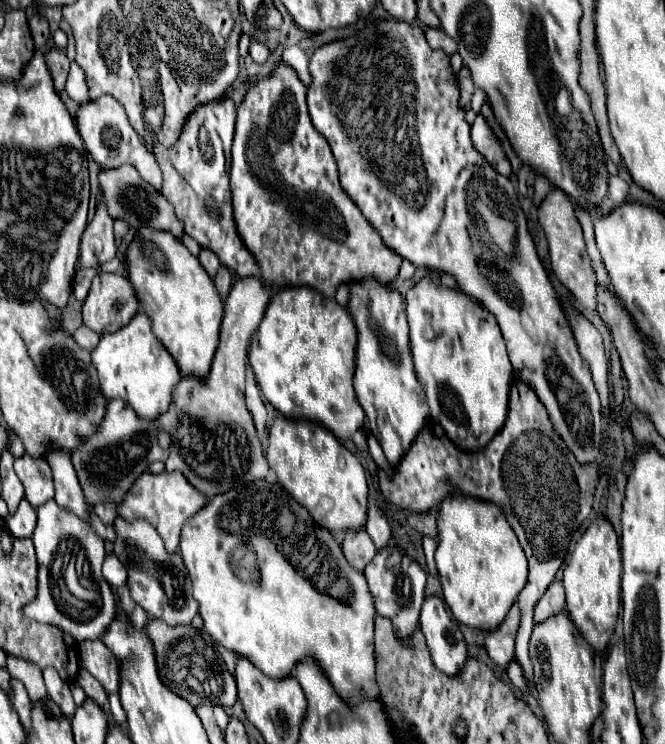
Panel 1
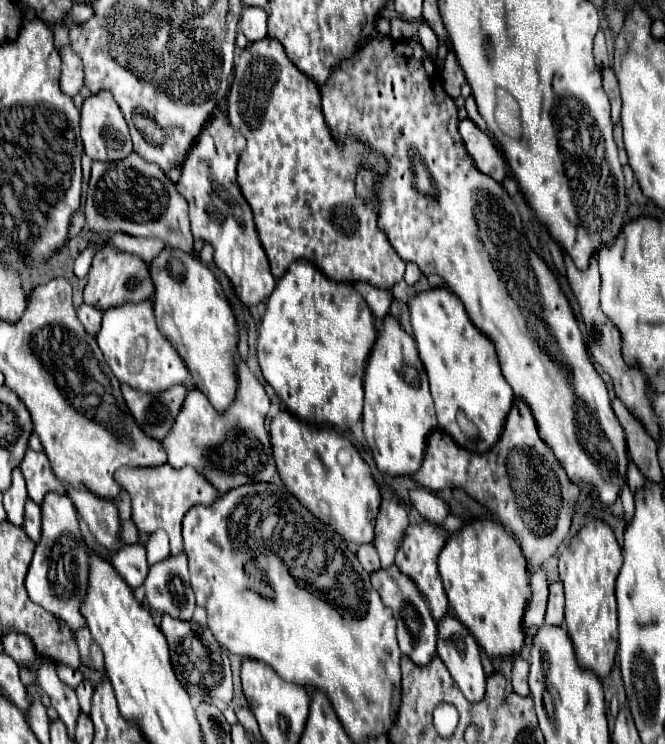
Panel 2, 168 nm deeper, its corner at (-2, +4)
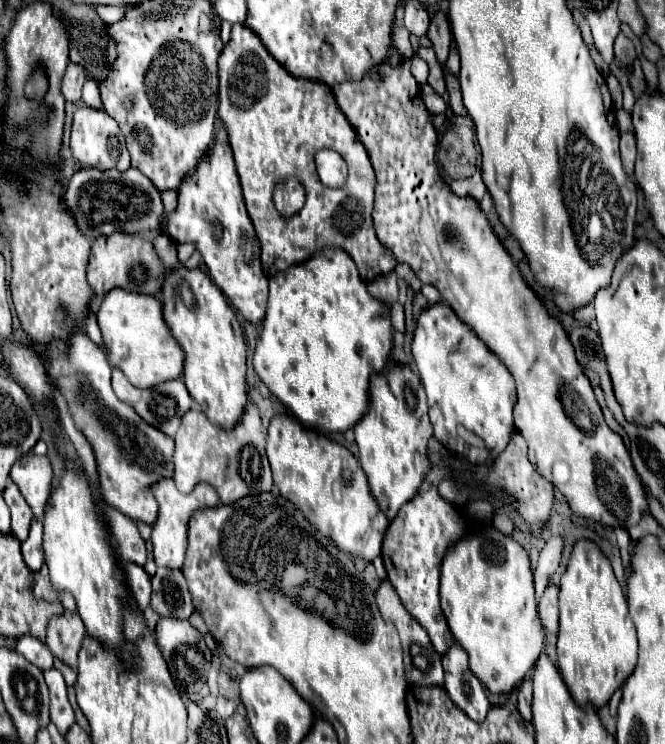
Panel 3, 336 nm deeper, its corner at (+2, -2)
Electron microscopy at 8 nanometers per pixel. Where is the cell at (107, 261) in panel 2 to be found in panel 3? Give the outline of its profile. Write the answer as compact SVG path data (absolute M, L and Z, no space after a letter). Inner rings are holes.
M114 233L110 237L98 237L92 243L90 261L88 261L88 285L94 291L94 297L100 301L108 291L120 287L130 293L144 293L144 295L158 295L162 289L164 279L164 265L160 263L152 241L142 239L140 235L128 233Z

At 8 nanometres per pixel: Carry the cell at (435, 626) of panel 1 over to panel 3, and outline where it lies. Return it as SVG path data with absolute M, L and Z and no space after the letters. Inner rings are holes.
M454 643L446 655L442 655L442 665L446 673L444 689L448 691L450 699L476 723L482 723L488 713L488 699L484 693L484 685L474 677L468 665L466 651Z

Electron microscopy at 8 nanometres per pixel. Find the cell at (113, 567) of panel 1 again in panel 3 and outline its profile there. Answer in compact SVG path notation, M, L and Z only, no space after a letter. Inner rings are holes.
M126 563L124 573L126 573L128 587L130 587L138 607L144 609L150 603L150 577L148 577L148 573L144 571L144 567L138 567L134 563Z

